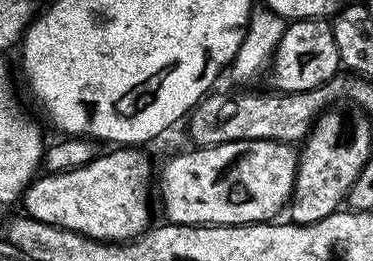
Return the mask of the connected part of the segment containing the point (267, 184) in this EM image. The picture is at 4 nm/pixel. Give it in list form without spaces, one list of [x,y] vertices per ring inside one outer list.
[[[240,140],[239,142],[227,142],[214,144],[211,147],[191,148],[189,152],[183,152],[169,159],[162,172],[161,177],[156,177],[155,188],[161,191],[161,208],[165,211],[164,219],[171,224],[263,224],[274,219],[277,211],[284,209],[290,201],[293,183],[297,174],[296,149],[290,144],[277,143],[274,140]]]

